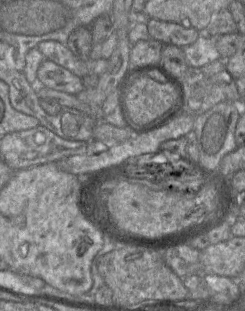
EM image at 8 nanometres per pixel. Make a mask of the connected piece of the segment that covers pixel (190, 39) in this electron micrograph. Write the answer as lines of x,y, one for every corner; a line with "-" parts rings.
148,19
147,28
150,39
157,40
163,45
180,48
193,44
200,35
200,32
193,27
157,19

